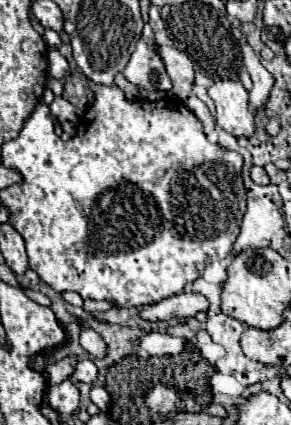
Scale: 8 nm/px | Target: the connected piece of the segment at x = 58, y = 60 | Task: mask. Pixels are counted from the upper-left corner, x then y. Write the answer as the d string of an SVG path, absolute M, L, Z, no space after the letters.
M51 48L49 50L49 76L61 80L67 74L67 70L69 70L67 58L57 48Z

